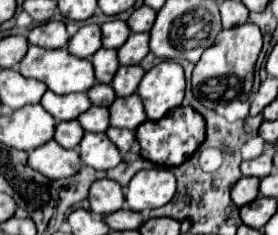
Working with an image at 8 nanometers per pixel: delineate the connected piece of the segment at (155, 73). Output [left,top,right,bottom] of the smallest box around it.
[137,60,185,120]

